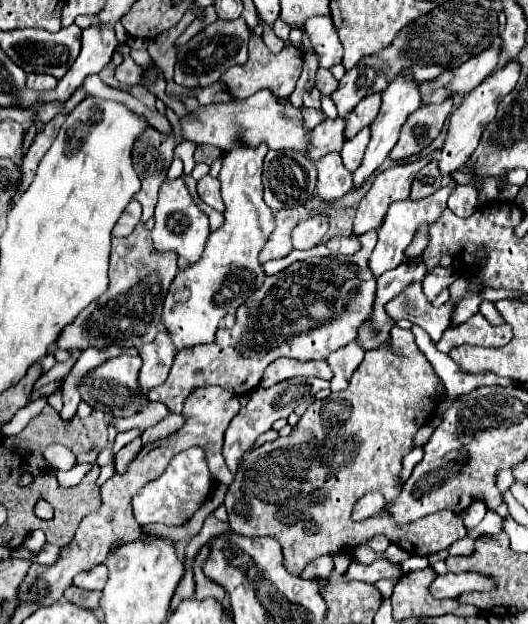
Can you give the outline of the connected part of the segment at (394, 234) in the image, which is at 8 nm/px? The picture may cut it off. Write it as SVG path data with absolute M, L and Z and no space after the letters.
M455 181L443 185L441 189L437 189L433 195L429 195L429 197L425 197L425 199L419 199L419 201L405 199L405 201L393 203L393 205L389 207L389 211L387 211L387 215L385 215L385 221L383 221L383 225L381 225L379 231L377 231L377 233L379 233L379 241L377 241L373 253L371 253L369 261L367 261L369 267L371 267L371 273L373 273L375 277L379 277L381 273L385 273L385 271L389 271L389 269L395 269L397 265L403 263L403 259L405 259L403 251L405 251L405 247L413 241L415 231L417 231L421 225L431 225L431 223L441 215L441 211L447 207L447 199L449 199L453 187L455 187Z

